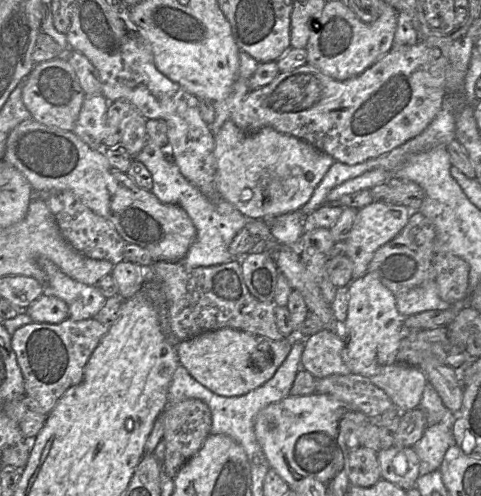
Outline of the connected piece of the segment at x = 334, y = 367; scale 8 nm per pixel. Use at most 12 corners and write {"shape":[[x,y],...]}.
{"shape":[[341,330],[304,339],[301,368],[316,379],[349,375]]}

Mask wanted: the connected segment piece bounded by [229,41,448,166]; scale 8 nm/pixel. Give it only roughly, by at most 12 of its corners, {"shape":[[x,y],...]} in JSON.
{"shape":[[419,41],[335,80],[309,64],[229,120],[361,164],[420,135],[448,59]]}

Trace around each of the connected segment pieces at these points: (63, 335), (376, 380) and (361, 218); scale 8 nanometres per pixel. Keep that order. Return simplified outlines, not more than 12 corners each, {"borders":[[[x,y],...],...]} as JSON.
{"borders":[[[32,322],[11,346],[25,394],[48,415],[82,381],[108,330]],[[385,366],[369,379],[399,412],[418,408],[428,383],[421,369]],[[373,201],[358,209],[347,244],[353,279],[368,272],[411,210]]]}

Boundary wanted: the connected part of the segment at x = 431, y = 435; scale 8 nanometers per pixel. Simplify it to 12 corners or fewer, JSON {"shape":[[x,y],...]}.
{"shape":[[450,411],[412,447],[420,476],[438,470],[455,443]]}

